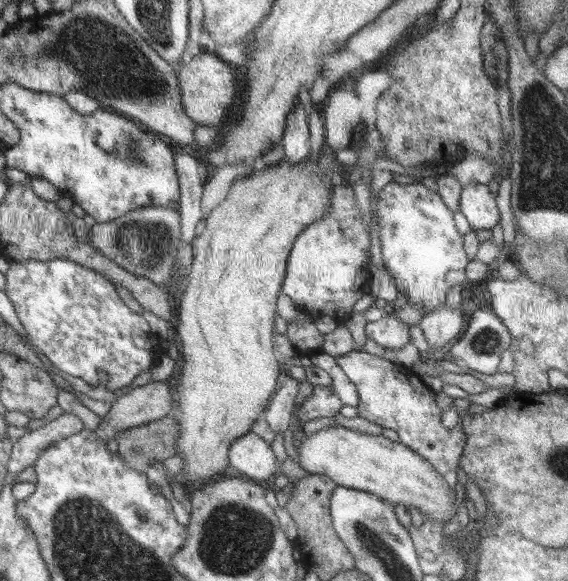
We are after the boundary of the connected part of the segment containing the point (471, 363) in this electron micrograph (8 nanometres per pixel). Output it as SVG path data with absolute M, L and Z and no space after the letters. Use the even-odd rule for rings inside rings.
M485 308L485 310L471 312L463 336L455 344L447 346L447 354L451 356L451 362L455 362L463 368L463 372L473 370L473 372L479 372L479 374L485 374L485 376L493 376L499 368L501 354L507 352L511 344L513 344L513 338L509 336L507 328L493 316L491 310Z

